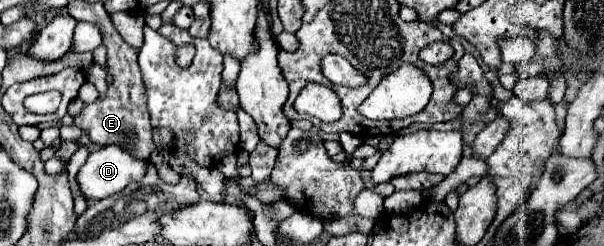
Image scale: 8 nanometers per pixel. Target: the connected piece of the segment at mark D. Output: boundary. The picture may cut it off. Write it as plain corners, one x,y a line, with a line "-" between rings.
106,146
90,152
86,164
76,174
76,182
86,200
102,200
122,192
130,182
140,180
146,166
146,160
136,160
116,146

